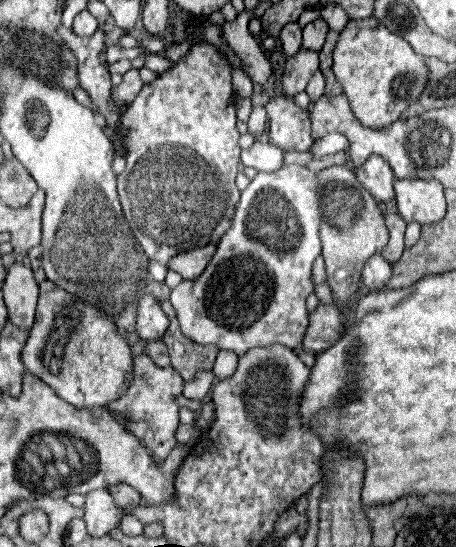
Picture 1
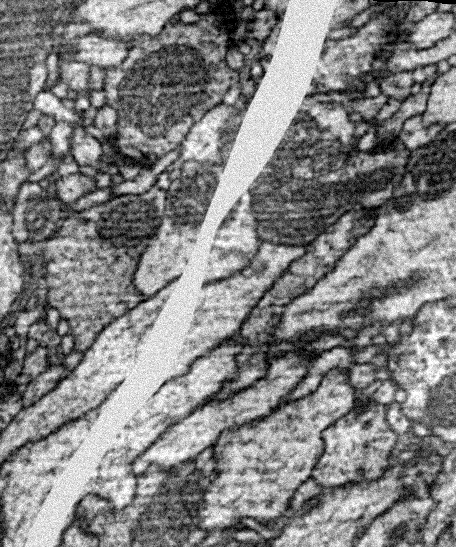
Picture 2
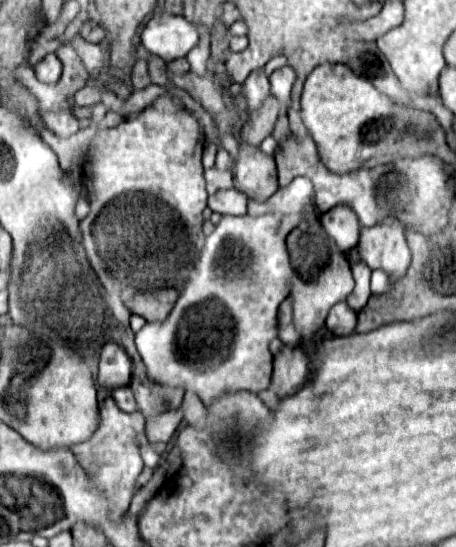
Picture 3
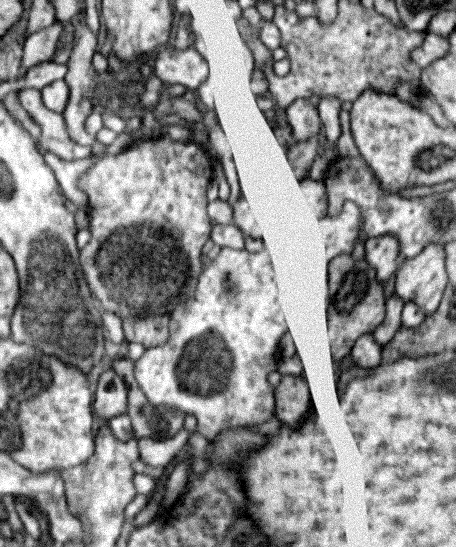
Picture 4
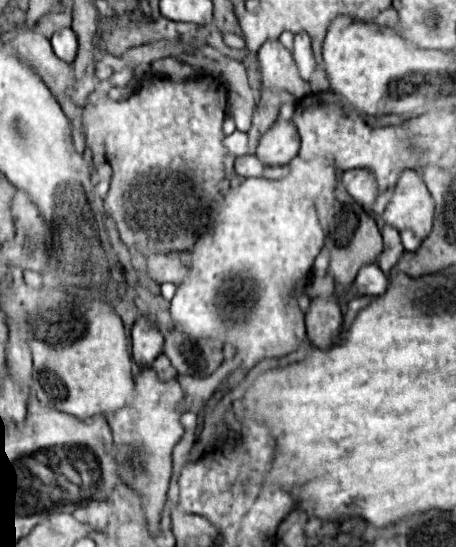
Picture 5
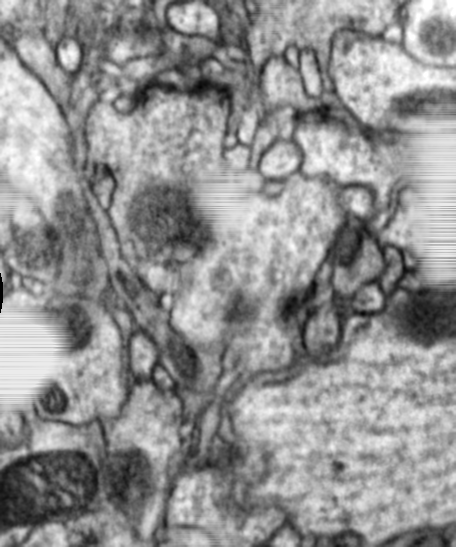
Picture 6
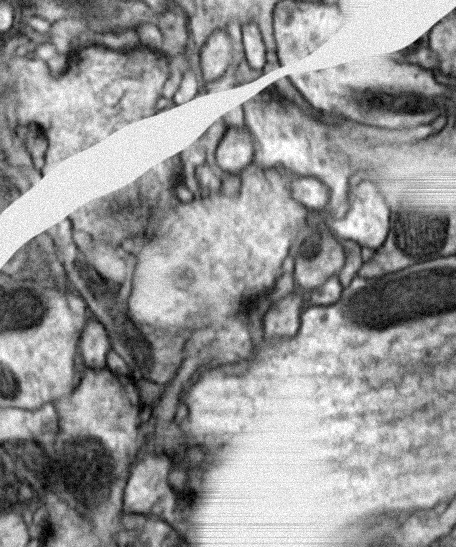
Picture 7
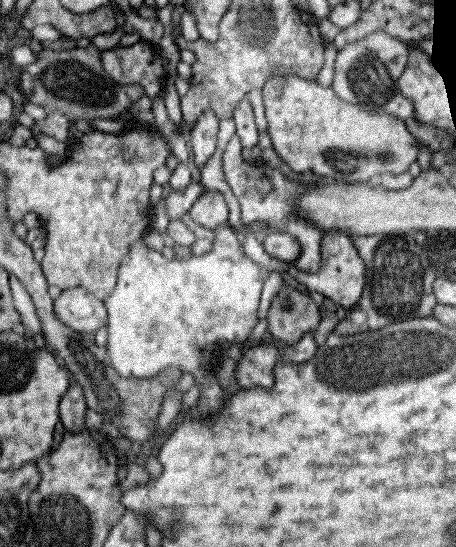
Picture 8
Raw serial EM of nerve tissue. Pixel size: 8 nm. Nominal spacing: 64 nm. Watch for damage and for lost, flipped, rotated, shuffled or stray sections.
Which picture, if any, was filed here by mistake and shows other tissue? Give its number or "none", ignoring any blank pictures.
2

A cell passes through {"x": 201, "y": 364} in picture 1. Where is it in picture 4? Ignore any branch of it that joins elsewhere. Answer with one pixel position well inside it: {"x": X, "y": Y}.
{"x": 150, "y": 422}

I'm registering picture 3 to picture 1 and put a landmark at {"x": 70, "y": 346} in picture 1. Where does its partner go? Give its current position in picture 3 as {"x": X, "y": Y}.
{"x": 35, "y": 390}

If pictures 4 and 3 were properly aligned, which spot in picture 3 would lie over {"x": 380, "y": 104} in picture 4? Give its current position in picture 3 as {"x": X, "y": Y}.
{"x": 334, "y": 76}

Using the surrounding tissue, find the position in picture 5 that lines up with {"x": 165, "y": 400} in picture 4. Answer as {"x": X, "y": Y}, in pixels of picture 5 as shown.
{"x": 201, "y": 337}

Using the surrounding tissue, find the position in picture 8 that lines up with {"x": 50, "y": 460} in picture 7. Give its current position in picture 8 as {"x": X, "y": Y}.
{"x": 26, "y": 517}

